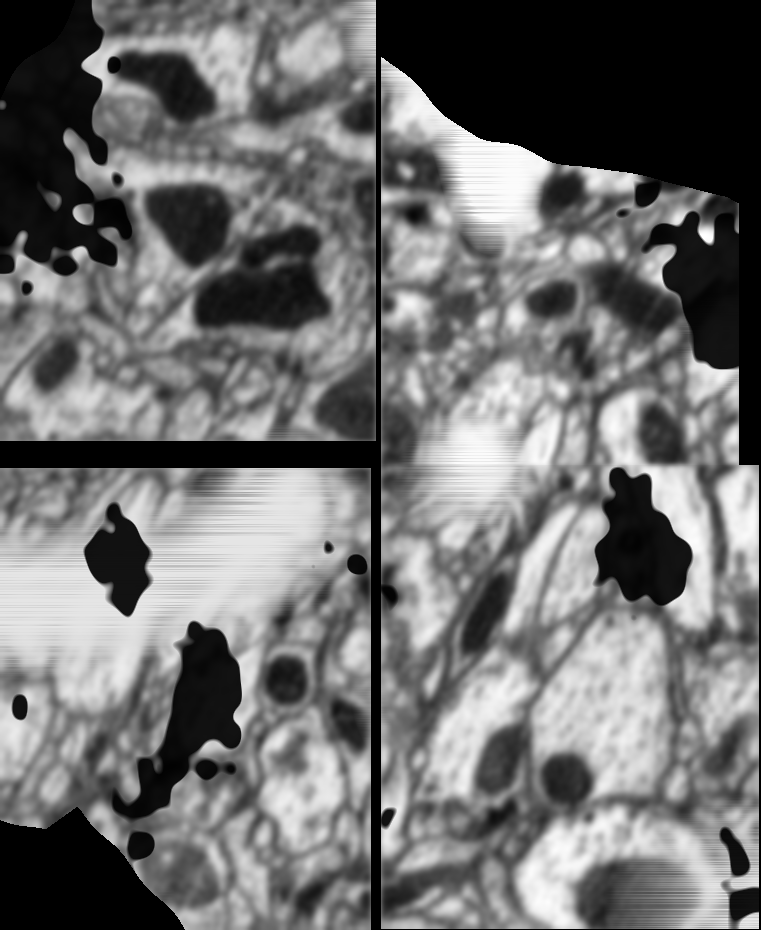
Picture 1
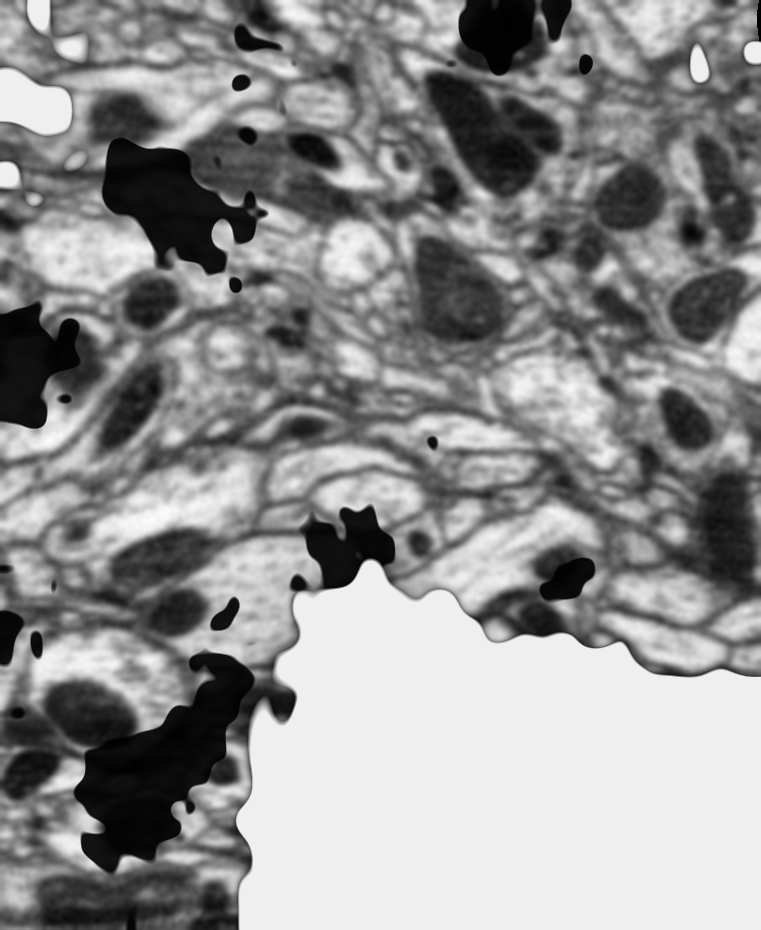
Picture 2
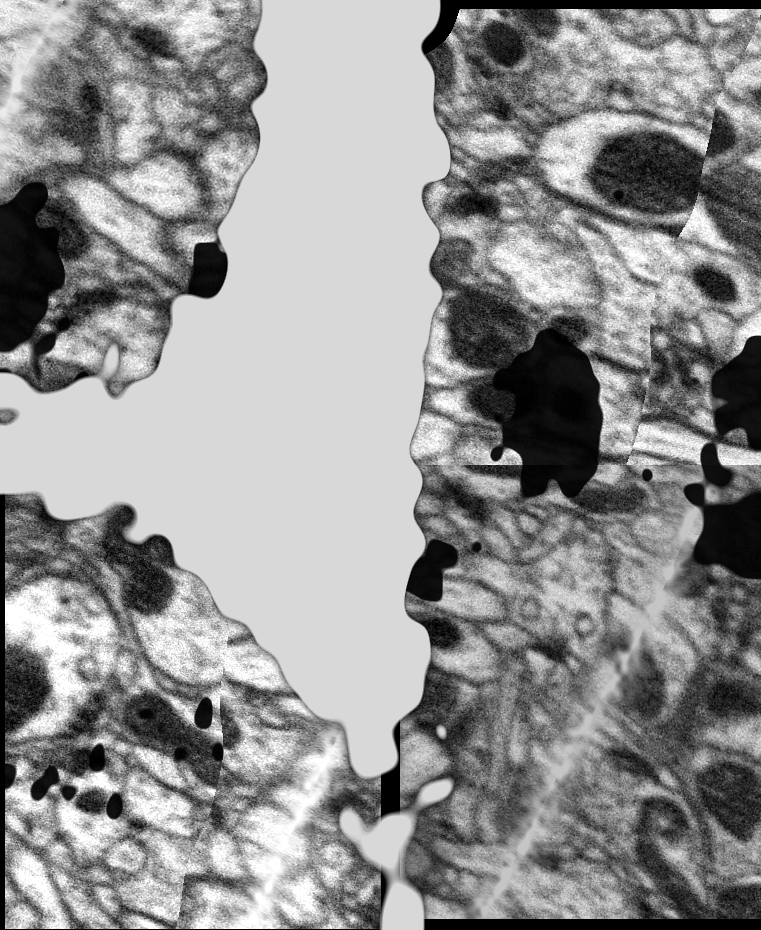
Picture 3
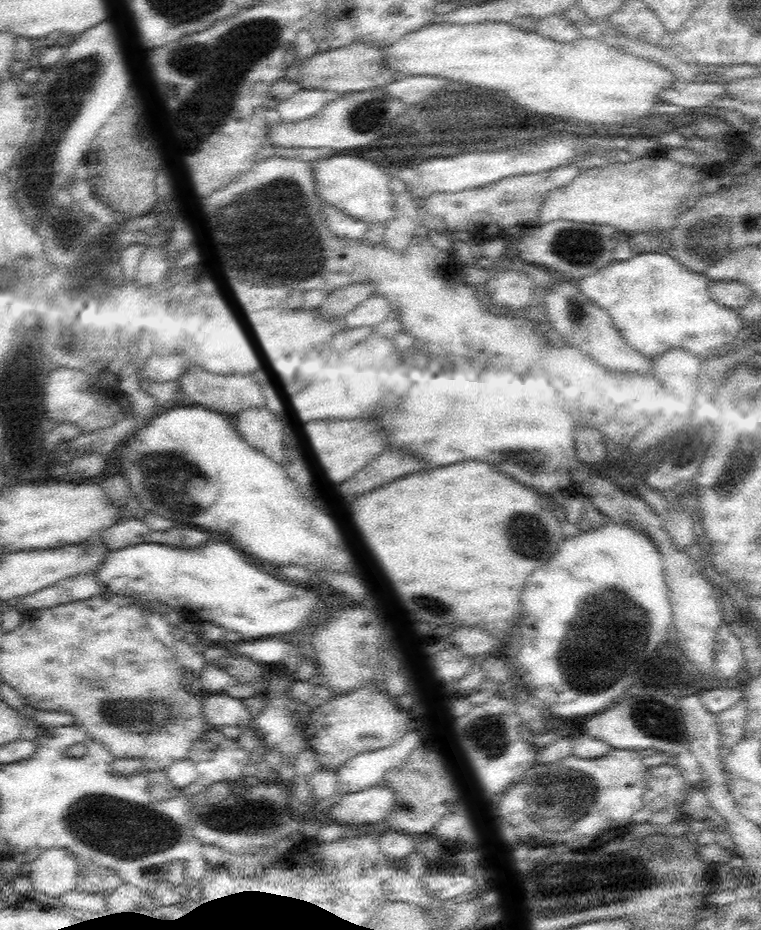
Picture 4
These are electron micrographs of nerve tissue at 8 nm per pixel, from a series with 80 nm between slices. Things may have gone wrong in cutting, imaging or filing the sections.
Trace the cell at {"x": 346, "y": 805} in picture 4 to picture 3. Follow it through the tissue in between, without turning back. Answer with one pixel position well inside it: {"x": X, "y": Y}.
{"x": 227, "y": 864}

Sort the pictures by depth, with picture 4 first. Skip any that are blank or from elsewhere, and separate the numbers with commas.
4, 1, 2, 3

